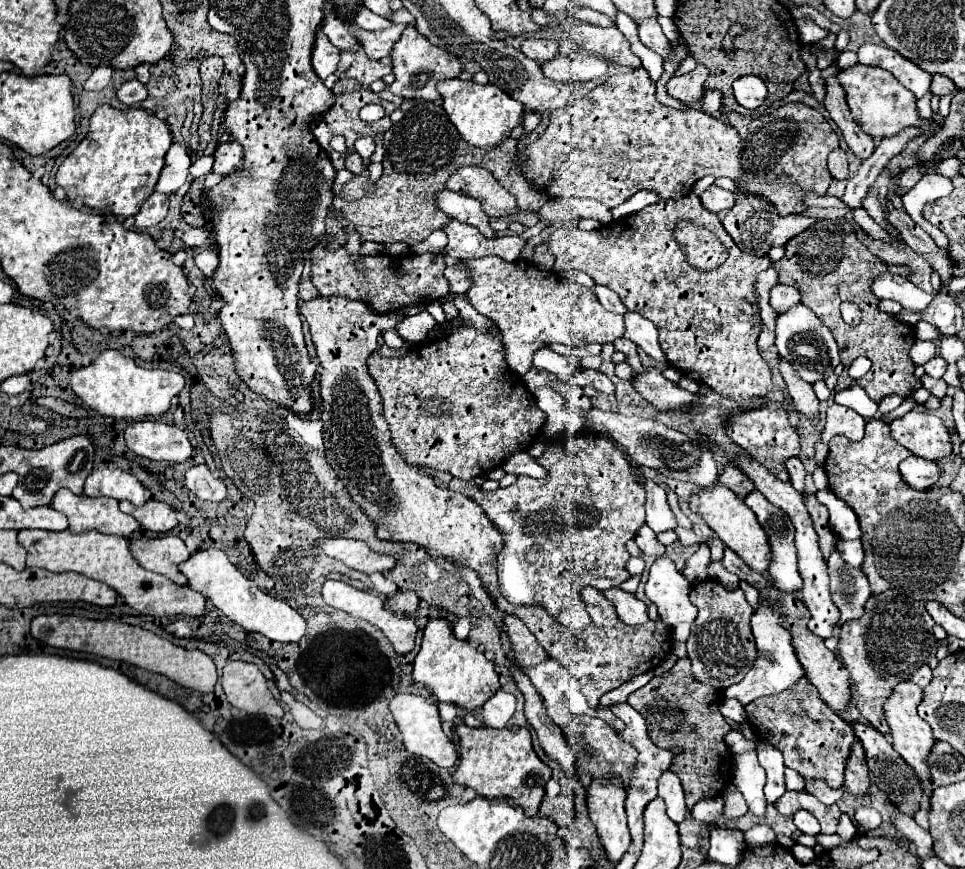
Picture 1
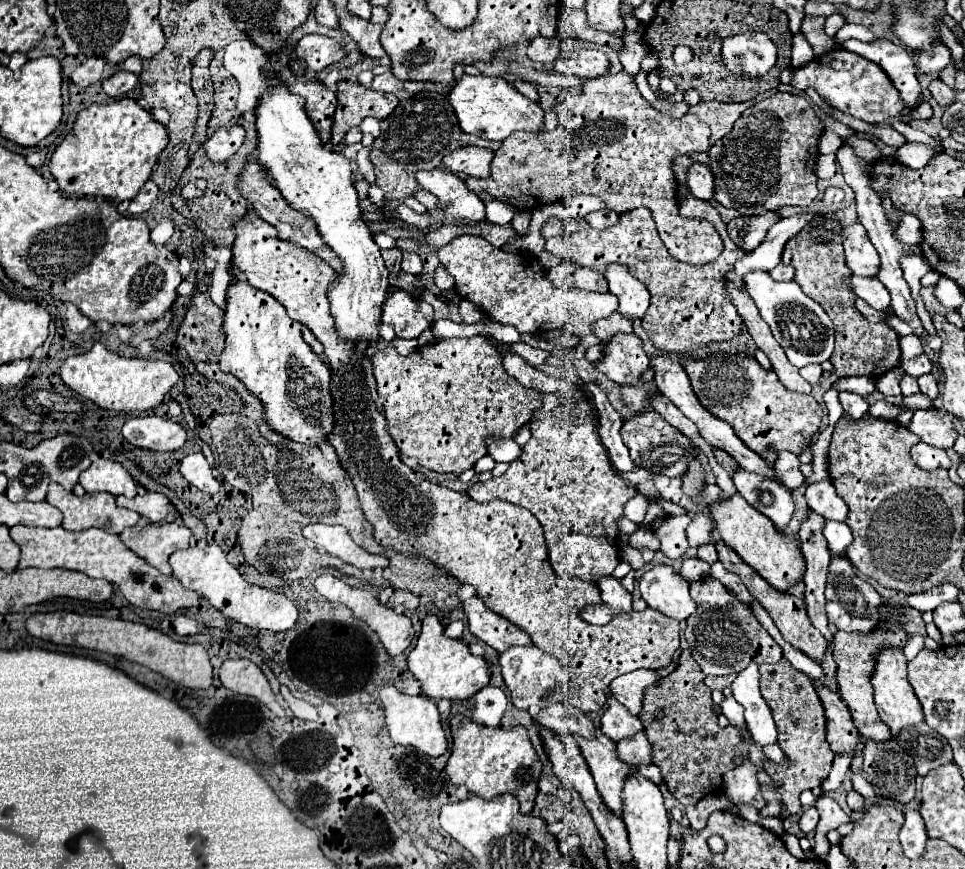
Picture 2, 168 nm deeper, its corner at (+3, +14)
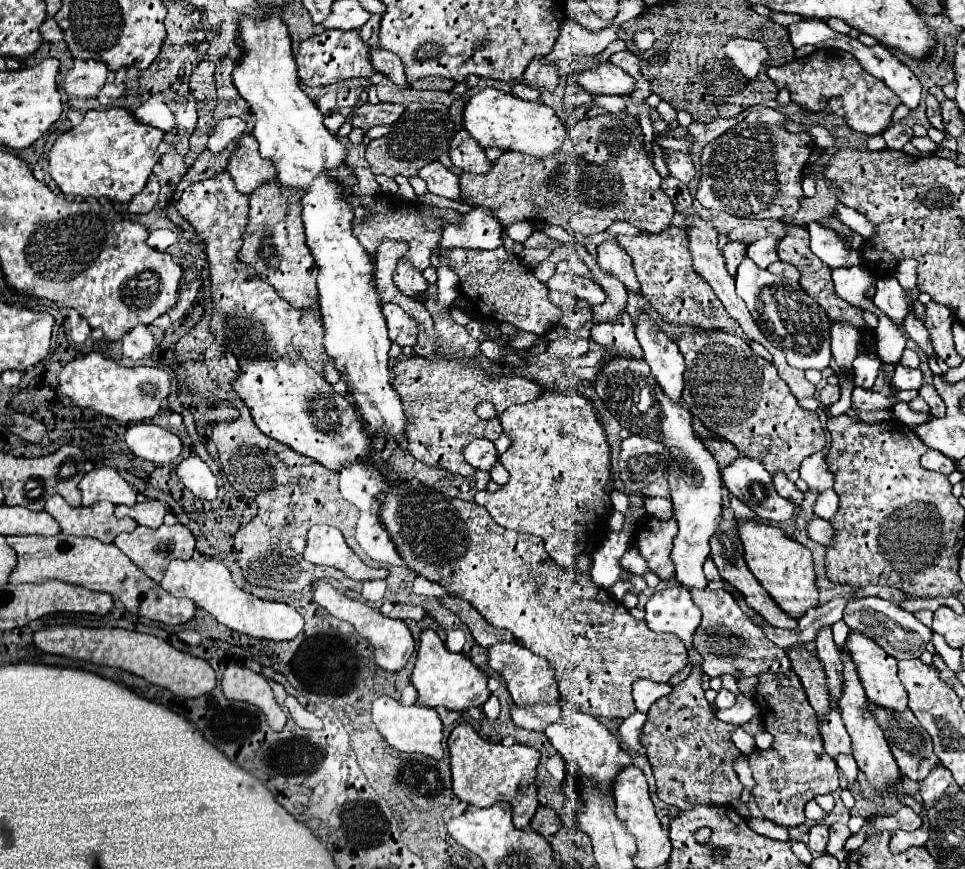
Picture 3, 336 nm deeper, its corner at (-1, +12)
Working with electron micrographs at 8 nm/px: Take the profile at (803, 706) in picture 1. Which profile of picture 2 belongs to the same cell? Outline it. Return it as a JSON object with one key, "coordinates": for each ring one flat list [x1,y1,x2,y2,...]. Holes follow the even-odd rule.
{"coordinates":[[782,658,778,664,762,664,760,692,772,710,772,718,778,728,778,744,788,760,788,764,784,764,780,769,769,769,769,761,765,761,764,768,766,774,772,778,774,790,762,790,766,806,760,810,760,816,786,818,802,812,802,808,798,806,798,796,802,794,802,790,812,790,814,786,820,786,824,778,828,778,834,752,826,742,824,708,810,678,804,672,792,668,786,658]]}

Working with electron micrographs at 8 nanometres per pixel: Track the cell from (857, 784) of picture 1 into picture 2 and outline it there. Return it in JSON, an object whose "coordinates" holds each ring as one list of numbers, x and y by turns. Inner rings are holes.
{"coordinates":[[812,682,814,688,816,688,816,694,824,706,824,716,826,716,826,738,828,738,828,744,834,752,856,752,856,744,860,742,854,726,852,726,852,718,850,718,850,712,846,708,846,704,842,702,840,694,834,692,834,690,828,690,826,686,816,686,816,682]]}

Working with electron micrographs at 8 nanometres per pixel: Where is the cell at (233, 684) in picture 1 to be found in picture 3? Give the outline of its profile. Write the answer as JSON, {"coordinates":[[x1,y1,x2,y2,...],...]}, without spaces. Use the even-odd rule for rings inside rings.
{"coordinates":[[228,666,222,676,222,690,226,698,244,700,258,706,266,714,272,730,280,732,284,728,286,714,278,706,272,688,262,674,256,674,244,666]]}

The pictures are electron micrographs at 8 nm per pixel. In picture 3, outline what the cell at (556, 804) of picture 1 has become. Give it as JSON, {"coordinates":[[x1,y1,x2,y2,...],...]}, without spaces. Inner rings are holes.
{"coordinates":[[540,806,540,808,536,810,530,826,532,826,536,832,540,832,542,836,548,838,548,836,552,836,552,834,556,834,556,832,560,830,562,820,560,820,560,816,554,812,554,808,550,808,550,806]]}

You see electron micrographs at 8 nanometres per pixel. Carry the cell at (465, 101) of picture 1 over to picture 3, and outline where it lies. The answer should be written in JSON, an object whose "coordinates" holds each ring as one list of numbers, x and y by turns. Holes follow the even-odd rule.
{"coordinates":[[484,88,474,94,464,106,462,124,482,148,498,146,502,150,516,150,532,156,548,156,568,138,568,130,550,106,542,102,526,102,498,88]]}

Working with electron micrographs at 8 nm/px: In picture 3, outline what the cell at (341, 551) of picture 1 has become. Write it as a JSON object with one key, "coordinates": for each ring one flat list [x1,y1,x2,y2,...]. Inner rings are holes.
{"coordinates":[[316,524,308,530,308,542,304,550,304,558,312,564,324,564,342,570,346,576,354,580,376,580,386,578,386,568,370,568,366,566,346,544,342,532,334,526]]}

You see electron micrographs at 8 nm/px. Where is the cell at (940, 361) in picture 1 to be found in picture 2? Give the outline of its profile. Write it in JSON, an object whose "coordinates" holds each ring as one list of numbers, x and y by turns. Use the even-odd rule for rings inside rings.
{"coordinates":[[920,354,918,358,910,358,910,360,900,358,898,368,900,368,904,374,912,376,912,378,920,378,920,376,932,372,932,362,930,362,930,358,928,358,926,354]]}

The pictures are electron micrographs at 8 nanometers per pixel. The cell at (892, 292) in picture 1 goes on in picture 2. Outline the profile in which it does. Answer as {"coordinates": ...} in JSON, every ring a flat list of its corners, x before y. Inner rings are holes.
{"coordinates":[[860,222,842,228,842,246,846,266,858,276,876,276,878,274,878,252,872,242,866,238,866,230]]}

